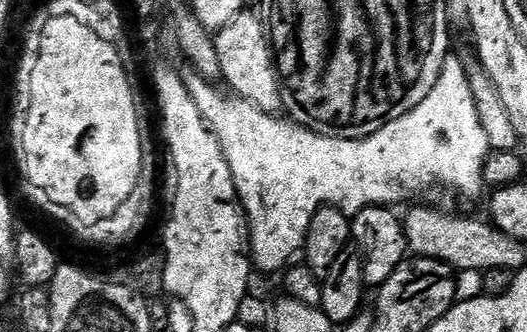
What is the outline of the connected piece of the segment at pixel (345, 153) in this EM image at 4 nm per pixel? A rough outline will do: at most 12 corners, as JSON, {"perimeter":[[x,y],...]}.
{"perimeter":[[464,63],[366,138],[184,80],[227,156],[252,265],[290,265],[323,206],[483,190]]}

